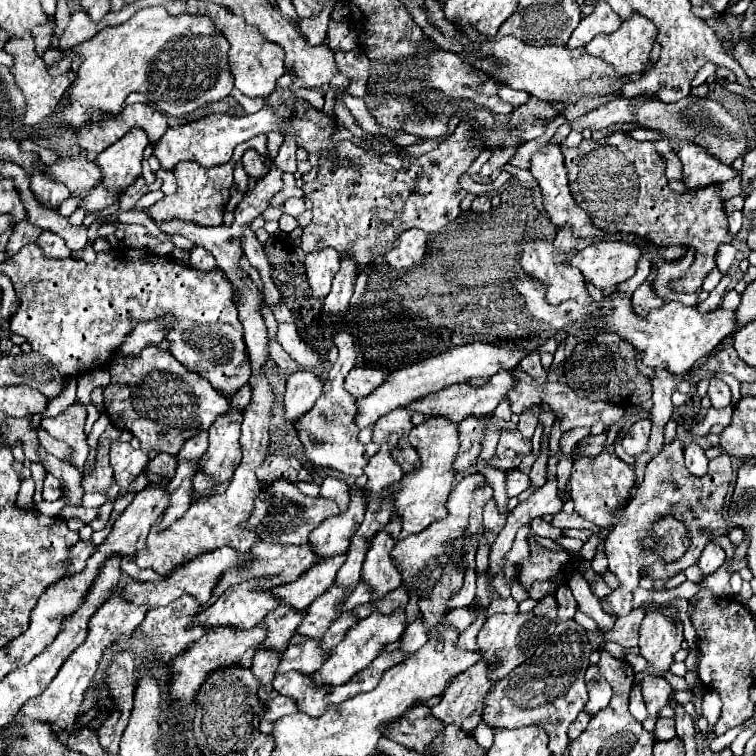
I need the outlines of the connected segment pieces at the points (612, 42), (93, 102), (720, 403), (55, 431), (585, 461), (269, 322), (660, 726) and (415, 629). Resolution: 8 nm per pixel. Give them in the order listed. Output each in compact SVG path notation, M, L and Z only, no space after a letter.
M632 15L616 33L598 35L586 51L614 65L618 73L642 73L652 65L650 51L656 43L656 27L640 15Z
M162 7L142 9L126 23L106 27L78 47L82 63L64 95L62 107L52 113L54 125L62 131L80 129L92 123L94 111L118 115L132 91L144 93L158 111L172 117L186 117L206 103L222 101L234 87L228 69L228 47L206 15L172 17Z
M712 377L712 379L710 379L708 397L710 397L710 401L712 401L712 407L714 407L714 409L728 407L728 405L730 405L730 401L732 401L730 387L728 387L722 379L718 379L718 377Z
M72 403L70 407L66 407L66 411L62 411L54 419L42 419L42 427L54 439L60 439L66 445L70 445L72 453L68 455L68 463L72 463L76 469L84 467L90 453L90 445L84 433L84 421L86 407L82 403Z
M602 451L598 457L574 459L574 469L572 469L572 477L570 477L574 511L580 513L584 519L596 523L602 529L606 529L606 527L612 529L618 523L620 511L628 505L630 491L634 485L636 485L634 469L608 451Z
M262 309L262 316L268 329L268 338L270 340L276 340L277 334L277 322L270 309Z
M660 717L656 721L656 739L658 741L668 741L668 739L674 739L676 737L676 731L674 731L674 719L664 719Z
M423 617L410 623L400 640L400 649L414 653L428 640L428 629L424 625Z

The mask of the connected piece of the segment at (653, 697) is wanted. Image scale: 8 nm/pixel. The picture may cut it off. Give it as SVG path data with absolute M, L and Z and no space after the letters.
M646 679L646 683L642 683L642 695L648 707L648 717L658 717L672 693L674 691L666 679Z

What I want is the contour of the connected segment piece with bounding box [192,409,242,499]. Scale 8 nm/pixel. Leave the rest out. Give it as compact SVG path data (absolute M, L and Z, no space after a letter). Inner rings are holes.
M234 411L230 415L218 417L216 423L210 427L210 447L206 455L198 461L198 467L204 475L210 475L214 481L214 487L208 487L204 493L192 491L192 499L198 497L210 497L216 493L224 493L234 469L238 467L242 459L240 449L240 423L242 423L242 411Z

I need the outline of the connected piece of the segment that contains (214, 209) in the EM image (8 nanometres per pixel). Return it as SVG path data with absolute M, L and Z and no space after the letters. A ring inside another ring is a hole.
M184 161L176 165L176 179L178 179L178 191L174 195L166 195L164 199L156 201L148 209L148 217L154 223L164 223L170 219L180 219L180 221L190 221L196 225L204 227L218 227L224 225L224 211L230 199L230 187L232 187L232 171L234 165L228 161L222 167L206 169L194 161Z

